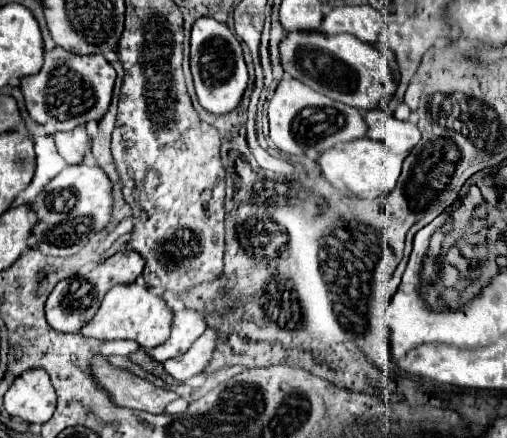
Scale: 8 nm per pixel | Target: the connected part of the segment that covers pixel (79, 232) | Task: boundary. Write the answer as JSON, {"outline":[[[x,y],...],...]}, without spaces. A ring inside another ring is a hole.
{"outline":[[[66,166],[34,198],[30,210],[38,216],[38,222],[32,228],[32,234],[38,240],[38,250],[48,256],[72,256],[80,252],[96,232],[108,226],[112,212],[110,180],[98,166]]]}

